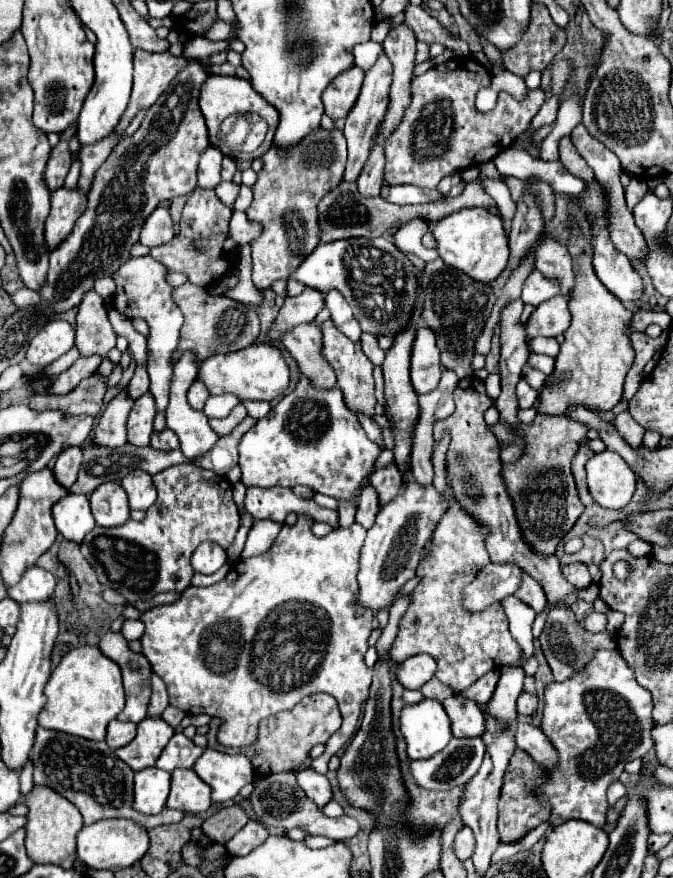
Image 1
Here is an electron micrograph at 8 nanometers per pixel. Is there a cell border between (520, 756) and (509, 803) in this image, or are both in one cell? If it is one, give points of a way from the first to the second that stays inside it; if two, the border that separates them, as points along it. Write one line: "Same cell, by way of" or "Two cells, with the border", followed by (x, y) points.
Same cell, by way of (518, 804)

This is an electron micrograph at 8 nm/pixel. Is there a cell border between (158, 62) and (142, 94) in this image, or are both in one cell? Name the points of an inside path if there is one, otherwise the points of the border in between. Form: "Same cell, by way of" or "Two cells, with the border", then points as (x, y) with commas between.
Same cell, by way of (155, 81)

